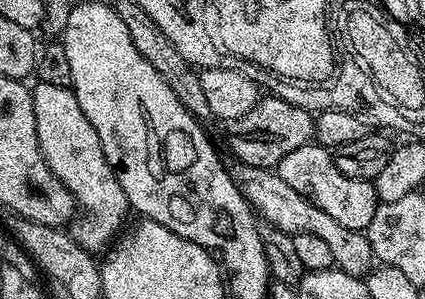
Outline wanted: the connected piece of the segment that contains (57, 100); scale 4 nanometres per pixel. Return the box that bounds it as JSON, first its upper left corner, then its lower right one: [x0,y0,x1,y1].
[31,82,131,252]

